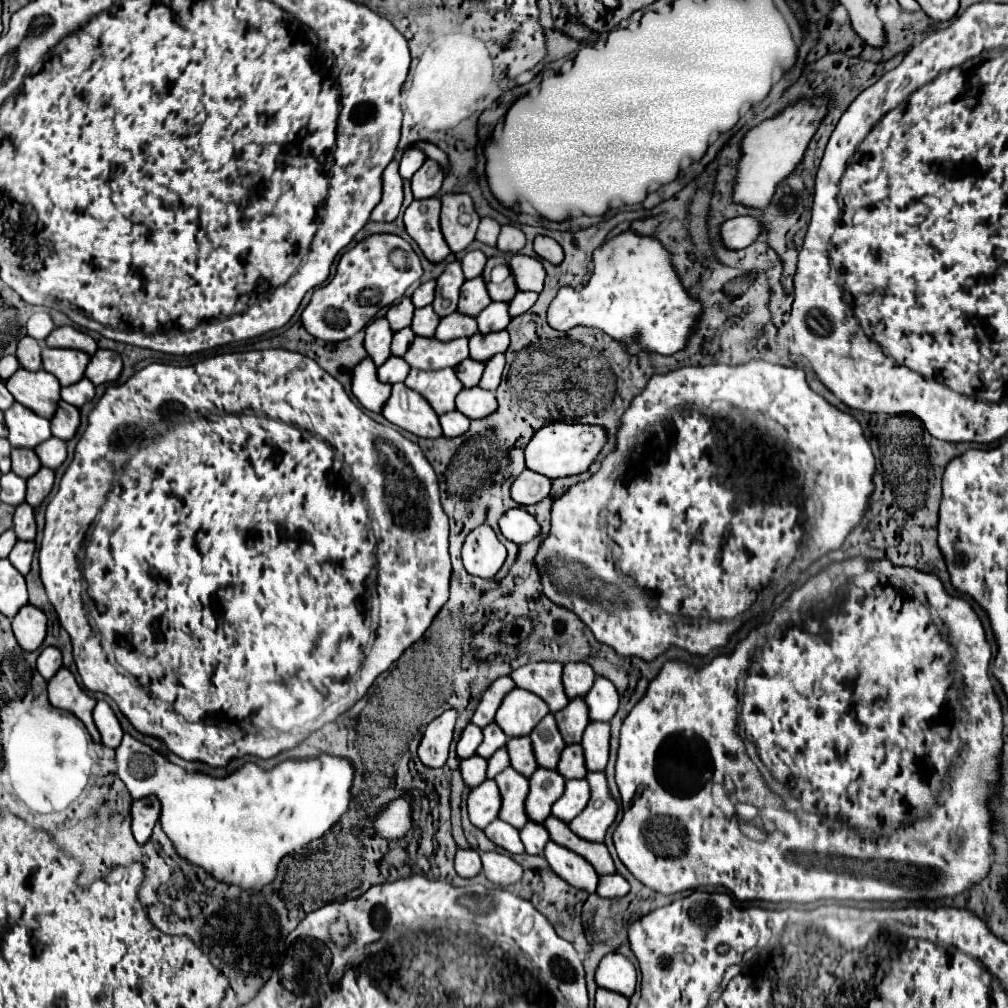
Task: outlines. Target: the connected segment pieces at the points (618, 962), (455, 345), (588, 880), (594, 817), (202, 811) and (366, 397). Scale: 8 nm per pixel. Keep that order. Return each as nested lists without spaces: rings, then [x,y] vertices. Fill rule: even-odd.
[[[608,954],[600,960],[594,980],[598,988],[606,988],[630,998],[636,988],[636,970],[622,954]]]
[[[416,338],[404,360],[410,368],[418,370],[442,370],[454,368],[462,360],[468,358],[468,338],[450,340],[450,342],[436,342],[436,338]]]
[[[548,842],[544,848],[544,858],[548,860],[550,868],[570,886],[586,892],[596,892],[598,874],[592,872],[592,866],[582,856],[576,856],[574,852]]]
[[[588,772],[586,780],[590,786],[590,800],[586,808],[568,826],[576,836],[584,840],[604,842],[606,830],[616,820],[618,806],[610,796],[604,772]]]
[[[124,734],[120,746],[116,748],[116,764],[118,776],[126,784],[132,798],[148,796],[148,792],[158,796],[162,804],[162,830],[186,860],[202,866],[206,872],[212,872],[216,880],[238,884],[250,892],[260,892],[264,884],[270,884],[276,878],[276,868],[286,854],[306,846],[310,840],[324,836],[324,832],[328,832],[330,826],[340,820],[340,816],[350,808],[348,788],[352,786],[354,776],[354,768],[348,760],[326,754],[314,760],[286,760],[268,772],[260,770],[256,764],[244,764],[238,772],[226,778],[190,774],[184,768],[170,764],[164,756],[138,742],[130,734]]]
[[[370,358],[362,360],[360,366],[356,366],[356,372],[352,376],[352,394],[366,410],[382,412],[382,406],[390,398],[390,388],[390,384],[382,384],[378,380],[376,366]]]

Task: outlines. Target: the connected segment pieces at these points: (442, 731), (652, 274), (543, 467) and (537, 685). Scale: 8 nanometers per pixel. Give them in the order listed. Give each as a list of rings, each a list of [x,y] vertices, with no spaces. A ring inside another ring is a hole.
[[[446,710],[442,716],[432,720],[418,746],[418,756],[428,768],[442,768],[448,760],[448,748],[454,734],[456,712]]]
[[[622,232],[594,252],[594,274],[588,286],[578,290],[562,288],[558,292],[548,308],[548,324],[560,332],[578,324],[594,326],[612,338],[626,342],[628,352],[632,354],[648,350],[670,356],[684,348],[698,314],[700,306],[694,298],[686,296],[686,290],[672,268],[672,256],[664,246],[656,238]]]
[[[560,422],[542,426],[538,432],[534,432],[534,436],[530,438],[530,442],[528,442],[526,450],[524,450],[526,468],[532,470],[532,472],[538,472],[542,476],[548,476],[550,480],[586,472],[590,462],[602,450],[604,440],[606,440],[606,432],[600,426],[560,424]]]
[[[530,662],[516,668],[510,678],[518,688],[540,696],[552,712],[564,708],[568,698],[562,688],[562,666],[556,662]]]

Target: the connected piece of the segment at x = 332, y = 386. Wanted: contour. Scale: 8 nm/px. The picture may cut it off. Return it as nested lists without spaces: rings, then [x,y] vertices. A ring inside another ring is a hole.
[[[262,350],[262,352],[238,352],[238,354],[218,354],[218,356],[212,356],[212,358],[206,358],[206,360],[202,360],[202,362],[198,362],[198,364],[194,364],[194,366],[177,366],[177,365],[173,365],[173,364],[150,364],[150,366],[146,366],[146,368],[142,368],[142,370],[140,370],[140,372],[136,372],[136,374],[134,374],[134,376],[132,376],[132,378],[130,378],[130,380],[128,380],[128,382],[126,382],[126,384],[110,384],[110,386],[108,386],[108,388],[106,388],[106,392],[104,392],[104,396],[102,396],[102,398],[100,398],[100,400],[98,400],[98,404],[96,404],[96,408],[94,408],[94,410],[92,410],[92,412],[90,412],[90,416],[88,416],[88,426],[86,426],[86,432],[84,432],[84,434],[82,434],[82,438],[80,438],[80,440],[78,440],[78,444],[76,444],[76,448],[75,448],[75,453],[74,453],[74,458],[73,458],[73,460],[72,460],[72,462],[71,462],[71,463],[70,463],[70,466],[68,466],[68,468],[66,468],[66,472],[64,472],[64,476],[62,476],[62,480],[60,480],[60,484],[58,484],[58,492],[56,492],[56,494],[54,494],[54,498],[52,498],[52,500],[50,500],[50,504],[48,504],[48,508],[46,508],[46,524],[44,524],[44,538],[42,538],[42,544],[40,544],[40,554],[38,554],[38,560],[40,560],[40,578],[42,578],[42,584],[44,584],[44,590],[46,590],[46,594],[48,594],[48,600],[50,600],[50,602],[52,602],[52,606],[54,606],[54,610],[56,610],[56,614],[58,614],[58,620],[60,620],[60,626],[62,626],[62,628],[64,628],[64,630],[66,630],[66,632],[68,632],[68,634],[70,634],[70,640],[72,640],[72,654],[74,654],[74,662],[76,662],[76,668],[78,668],[78,674],[80,674],[80,678],[82,678],[82,682],[84,682],[84,686],[86,686],[86,688],[88,688],[88,690],[92,690],[92,692],[104,692],[104,694],[108,694],[108,696],[110,696],[110,698],[112,698],[112,700],[114,700],[114,702],[116,702],[116,704],[118,704],[118,708],[120,708],[120,712],[122,712],[122,714],[124,714],[124,716],[126,716],[126,718],[128,718],[128,720],[130,720],[130,724],[132,724],[132,726],[134,726],[134,728],[136,728],[136,730],[138,730],[138,732],[142,732],[142,734],[146,734],[146,736],[154,736],[154,738],[162,738],[162,742],[164,742],[164,744],[166,744],[166,746],[168,746],[168,750],[170,750],[170,752],[174,752],[174,754],[176,754],[176,756],[180,756],[180,758],[184,758],[184,760],[190,760],[190,762],[204,762],[204,764],[208,764],[208,766],[210,766],[210,768],[226,768],[226,766],[228,766],[228,762],[230,762],[230,760],[234,760],[234,758],[242,758],[242,756],[246,756],[246,754],[252,754],[252,756],[258,756],[258,758],[264,758],[264,760],[268,760],[268,758],[272,758],[272,756],[276,756],[276,754],[280,754],[280,752],[282,752],[282,750],[292,750],[292,748],[296,748],[296,746],[298,746],[298,744],[300,744],[300,742],[302,742],[302,740],[304,740],[304,738],[308,738],[308,736],[310,736],[310,734],[312,734],[312,732],[316,732],[316,730],[318,730],[318,728],[320,728],[320,726],[322,726],[322,724],[326,724],[326,722],[328,722],[328,720],[330,720],[330,718],[326,718],[326,710],[328,710],[328,708],[334,708],[334,710],[336,710],[336,712],[334,712],[334,714],[336,714],[336,718],[338,718],[338,716],[340,716],[340,714],[344,714],[344,712],[346,712],[346,710],[348,710],[348,708],[350,708],[350,706],[352,706],[352,704],[354,704],[354,700],[360,700],[360,698],[362,698],[362,696],[364,696],[364,694],[366,694],[366,690],[368,690],[368,688],[370,688],[370,686],[372,686],[372,682],[374,682],[374,680],[376,680],[376,676],[378,676],[378,674],[382,674],[382,672],[384,672],[384,670],[386,670],[386,668],[388,668],[388,666],[390,666],[390,664],[392,664],[392,662],[396,662],[396,660],[398,660],[398,658],[400,658],[400,656],[402,656],[402,652],[404,652],[404,650],[406,650],[406,648],[408,648],[408,646],[412,646],[412,644],[414,644],[414,642],[416,642],[416,640],[418,640],[418,638],[422,638],[422,634],[424,634],[424,632],[426,632],[426,630],[428,630],[428,626],[430,626],[430,624],[432,624],[432,618],[434,618],[434,616],[436,616],[436,614],[438,614],[438,612],[440,612],[440,608],[442,608],[442,606],[444,606],[444,604],[446,604],[446,602],[448,602],[448,598],[450,598],[450,576],[452,576],[452,566],[450,566],[450,554],[448,554],[448,516],[446,516],[446,512],[444,512],[444,510],[442,510],[442,504],[440,504],[440,490],[438,490],[438,478],[436,478],[436,472],[434,472],[434,468],[432,468],[432,466],[430,466],[430,464],[428,464],[428,460],[426,460],[426,458],[424,458],[424,454],[422,454],[422,450],[420,450],[420,448],[418,448],[418,446],[416,446],[416,444],[414,444],[414,442],[410,442],[410,440],[408,440],[408,438],[404,438],[404,436],[402,436],[402,434],[400,434],[400,432],[398,432],[398,430],[396,430],[396,428],[388,428],[388,426],[382,426],[382,424],[378,424],[378,422],[374,422],[374,420],[372,420],[372,418],[368,418],[368,416],[366,416],[366,414],[364,414],[364,412],[362,412],[362,410],[360,410],[360,408],[358,408],[358,406],[356,406],[356,404],[354,404],[354,402],[352,402],[352,400],[350,400],[350,396],[348,396],[348,394],[346,394],[346,390],[344,390],[344,388],[342,388],[342,384],[340,384],[340,382],[338,382],[338,380],[336,380],[336,378],[334,378],[334,376],[330,376],[330,374],[328,374],[328,372],[326,372],[326,370],[324,370],[324,368],[320,368],[320,366],[318,366],[318,364],[316,364],[316,362],[314,362],[314,360],[310,360],[310,358],[306,358],[306,356],[302,356],[302,354],[298,354],[298,352],[290,352],[290,350]],[[162,408],[164,408],[164,422],[170,422],[170,418],[172,418],[172,424],[176,424],[176,426],[172,426],[172,428],[170,428],[170,430],[166,430],[166,432],[164,432],[164,434],[160,434],[160,438],[156,438],[156,454],[152,454],[152,458],[148,458],[148,460],[146,460],[146,462],[142,462],[142,468],[140,468],[140,466],[138,466],[138,468],[136,468],[136,472],[132,472],[132,476],[134,476],[134,480],[118,480],[118,482],[116,482],[116,486],[114,486],[114,488],[112,488],[112,480],[114,480],[114,474],[116,474],[116,472],[120,472],[120,468],[124,468],[124,460],[130,460],[130,458],[132,458],[132,454],[134,454],[134,452],[138,452],[138,450],[140,450],[140,448],[138,448],[138,438],[136,438],[136,432],[138,432],[138,430],[142,430],[142,432],[144,432],[144,434],[146,434],[146,428],[148,428],[148,422],[150,422],[150,418],[156,418],[156,424],[158,424],[158,420],[160,420],[160,418],[162,418]],[[184,408],[194,408],[194,412],[196,412],[196,416],[188,416],[188,420],[186,420],[186,418],[182,418],[182,416],[184,416],[184,414],[182,414],[182,410],[184,410]],[[126,428],[130,428],[130,430],[132,430],[132,434],[126,434]],[[364,498],[366,498],[366,502],[368,502],[368,508],[370,508],[370,512],[372,512],[372,516],[374,516],[374,520],[376,520],[376,522],[378,522],[378,526],[380,526],[380,534],[382,534],[382,540],[380,540],[380,544],[378,544],[378,550],[376,550],[376,560],[378,560],[378,596],[380,596],[380,628],[378,628],[378,632],[376,632],[376,640],[374,640],[374,644],[372,644],[372,648],[370,648],[370,652],[368,652],[368,654],[364,654],[364,646],[366,646],[366,644],[368,644],[368,638],[370,638],[370,634],[372,634],[372,630],[370,630],[370,616],[368,616],[368,610],[366,610],[366,604],[364,604],[364,596],[366,596],[366,590],[368,590],[368,584],[370,584],[370,576],[372,576],[372,570],[374,570],[374,532],[372,532],[372,524],[370,524],[370,522],[368,522],[368,508],[366,508],[366,504],[364,504]],[[348,528],[350,528],[350,560],[348,560],[348,554],[346,554],[346,530],[348,530]],[[92,609],[95,609],[95,610],[96,610],[96,611],[97,611],[97,612],[100,612],[100,616],[89,616],[89,614],[90,614],[90,611],[91,611],[91,610],[92,610]],[[103,639],[104,639],[104,640],[106,640],[106,642],[108,642],[108,644],[110,644],[110,646],[112,646],[112,648],[114,648],[114,658],[116,658],[116,662],[118,662],[118,664],[120,664],[120,666],[122,666],[122,668],[124,668],[124,670],[126,670],[126,672],[130,672],[130,674],[132,674],[132,676],[136,676],[136,678],[138,678],[138,682],[140,682],[140,684],[142,684],[142,686],[144,686],[144,688],[142,688],[142,686],[140,686],[140,684],[138,684],[138,682],[134,682],[134,680],[130,680],[130,678],[128,678],[128,676],[124,676],[124,674],[118,674],[118,672],[116,672],[116,668],[114,668],[114,666],[112,666],[112,664],[108,664],[108,660],[106,660],[106,654],[104,654],[104,648],[103,648],[103,647],[104,647],[104,646],[103,646],[103,645],[102,645],[102,640],[103,640]],[[360,668],[362,668],[362,676],[364,676],[364,678],[362,678],[362,690],[360,690],[360,684],[356,684],[356,690],[354,690],[354,692],[356,692],[356,698],[354,698],[354,700],[352,700],[352,696],[350,696],[350,698],[348,698],[348,700],[344,700],[344,698],[346,698],[346,696],[348,696],[348,692],[350,692],[350,684],[352,684],[352,682],[354,682],[354,676],[358,676],[358,670],[360,670]],[[236,726],[240,726],[240,728],[244,728],[244,730],[254,730],[254,732],[256,732],[256,730],[258,730],[258,732],[266,732],[266,730],[270,730],[270,728],[278,728],[278,730],[282,730],[282,732],[276,732],[276,736],[232,736],[232,728],[236,728]]]

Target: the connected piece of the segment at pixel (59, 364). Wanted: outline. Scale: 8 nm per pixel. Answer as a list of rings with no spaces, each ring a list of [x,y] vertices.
[[[44,348],[42,350],[42,370],[54,374],[62,386],[70,386],[84,378],[84,370],[90,362],[90,356],[76,350]]]

